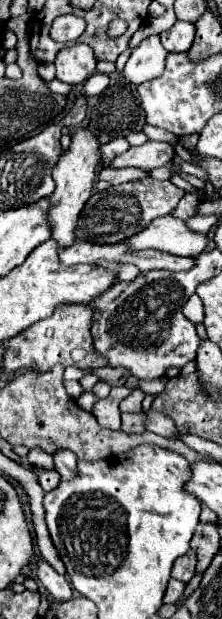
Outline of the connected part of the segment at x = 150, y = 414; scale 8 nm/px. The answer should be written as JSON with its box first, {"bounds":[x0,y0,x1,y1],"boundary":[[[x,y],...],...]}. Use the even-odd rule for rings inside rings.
{"bounds":[144,410,178,438],"boundary":[[[148,410],[146,412],[146,420],[144,420],[144,428],[146,430],[152,430],[154,434],[166,436],[166,438],[176,438],[178,436],[178,430],[174,426],[174,420],[168,418],[164,412]]]}

